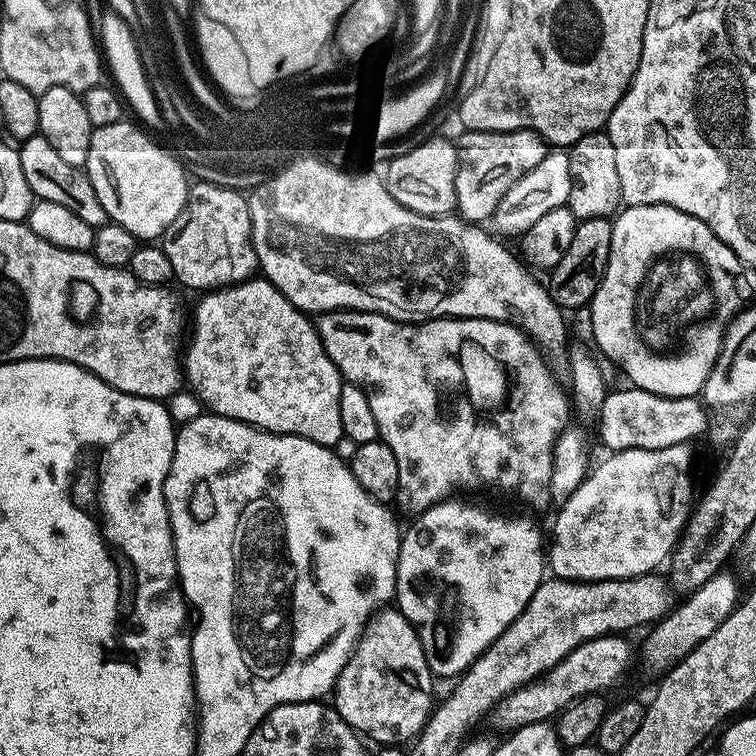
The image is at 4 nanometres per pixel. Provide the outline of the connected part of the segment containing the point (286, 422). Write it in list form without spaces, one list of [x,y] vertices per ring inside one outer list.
[[[249,278],[241,280],[239,284],[230,284],[223,288],[208,290],[196,304],[196,313],[192,316],[192,337],[187,337],[186,347],[182,352],[182,376],[192,387],[192,392],[205,404],[207,411],[214,416],[225,416],[231,420],[240,420],[244,424],[251,424],[252,427],[265,432],[282,432],[286,436],[301,436],[310,442],[318,442],[322,446],[332,448],[340,438],[344,436],[342,430],[342,417],[338,411],[338,398],[340,397],[340,386],[342,377],[340,372],[330,362],[326,350],[320,341],[320,333],[317,325],[312,324],[307,315],[299,308],[294,307],[284,295],[282,295],[269,280],[263,278]]]

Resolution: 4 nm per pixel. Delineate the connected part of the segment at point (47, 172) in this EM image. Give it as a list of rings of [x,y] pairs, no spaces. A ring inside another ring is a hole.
[[[39,134],[23,141],[19,149],[22,170],[26,174],[26,182],[30,182],[30,190],[36,200],[66,206],[73,214],[78,214],[82,222],[95,229],[109,223],[106,210],[102,210],[102,202],[98,202],[98,194],[94,194],[94,186],[90,186],[90,178],[84,168],[70,166],[70,162],[65,162],[58,150],[54,150],[54,146],[50,146],[50,142],[46,142],[46,138]]]

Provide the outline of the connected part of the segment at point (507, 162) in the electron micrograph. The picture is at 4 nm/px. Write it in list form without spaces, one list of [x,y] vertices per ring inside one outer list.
[[[530,129],[510,132],[467,130],[461,135],[456,140],[456,210],[467,223],[482,224],[495,215],[496,202],[504,196],[506,190],[542,160],[546,144],[543,137]]]

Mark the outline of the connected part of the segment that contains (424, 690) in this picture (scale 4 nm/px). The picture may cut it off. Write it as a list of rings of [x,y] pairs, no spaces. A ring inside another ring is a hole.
[[[388,606],[368,621],[348,664],[334,681],[334,707],[361,737],[372,739],[373,745],[404,746],[415,741],[432,716],[432,683],[434,677],[416,627]]]

